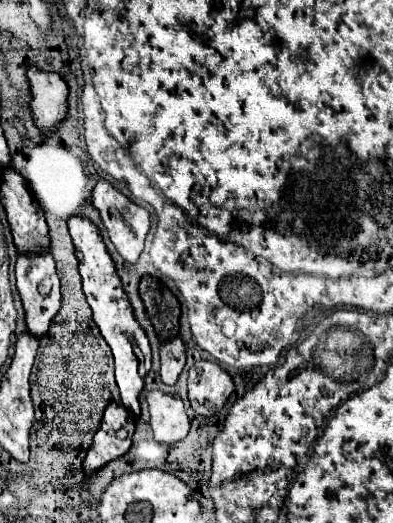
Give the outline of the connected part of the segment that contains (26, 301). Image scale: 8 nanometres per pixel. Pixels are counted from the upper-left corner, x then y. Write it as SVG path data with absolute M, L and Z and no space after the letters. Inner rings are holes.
M20 253L18 259L16 259L16 285L18 285L18 293L22 297L22 305L24 305L24 311L26 311L28 331L36 337L42 337L48 331L52 317L60 309L60 281L58 281L58 275L56 275L52 255L50 253L22 255ZM44 283L50 283L50 289L42 289Z

